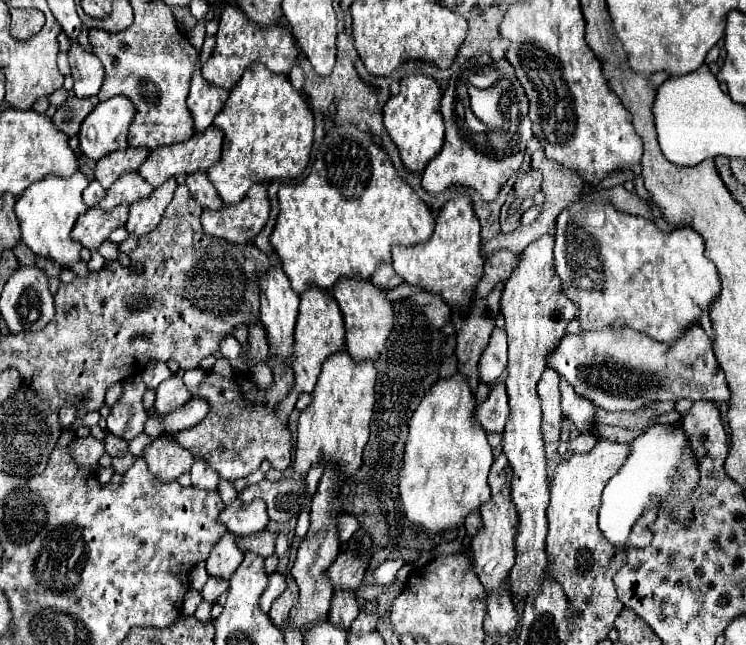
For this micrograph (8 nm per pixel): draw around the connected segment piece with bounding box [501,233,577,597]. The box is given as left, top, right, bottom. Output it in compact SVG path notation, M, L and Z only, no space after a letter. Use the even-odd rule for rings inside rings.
M553 233L539 237L519 255L519 261L505 281L501 295L501 315L505 317L505 331L509 337L509 419L503 431L503 453L513 469L511 495L519 513L517 525L517 563L509 575L509 587L519 597L527 597L529 591L539 593L541 573L547 563L545 537L547 537L547 505L549 505L549 481L547 481L547 459L541 437L541 403L537 401L537 381L549 367L547 359L557 349L557 343L567 331L567 325L577 319L577 305L565 295L561 279L555 273L553 261Z

